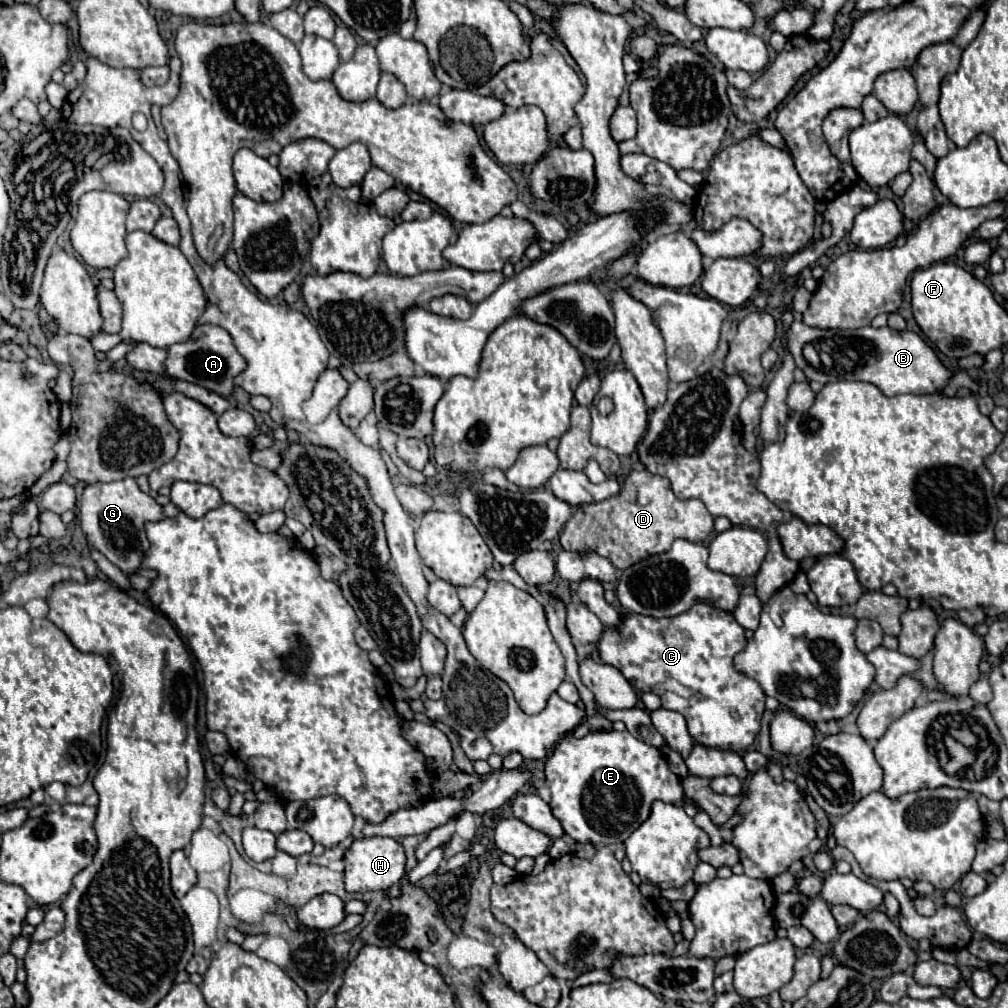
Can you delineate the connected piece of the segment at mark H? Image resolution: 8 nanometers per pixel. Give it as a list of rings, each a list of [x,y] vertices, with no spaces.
[[[371,837],[355,839],[347,849],[345,857],[345,889],[349,893],[357,891],[385,891],[391,885],[399,883],[405,875],[405,853],[403,845],[391,837]]]

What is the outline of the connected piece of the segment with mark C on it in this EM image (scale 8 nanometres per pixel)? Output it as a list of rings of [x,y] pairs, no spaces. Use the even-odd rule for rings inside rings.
[[[695,603],[691,611],[671,619],[631,613],[621,621],[619,631],[605,629],[597,649],[601,661],[617,667],[637,691],[651,691],[661,697],[665,709],[679,711],[687,719],[695,743],[739,753],[753,743],[765,711],[765,693],[761,687],[733,667],[733,657],[743,651],[745,645],[745,629],[733,615],[709,603]],[[667,679],[697,691],[701,697],[681,697],[667,691],[663,687]]]

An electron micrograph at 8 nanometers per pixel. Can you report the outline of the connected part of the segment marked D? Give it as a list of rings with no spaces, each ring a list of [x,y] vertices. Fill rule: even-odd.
[[[631,471],[627,485],[619,495],[601,503],[581,505],[577,509],[575,517],[563,527],[561,545],[565,551],[599,553],[601,557],[607,557],[617,571],[623,571],[635,561],[665,553],[679,537],[701,543],[711,533],[713,515],[699,499],[677,499],[671,491],[671,483],[665,477],[649,471]]]

